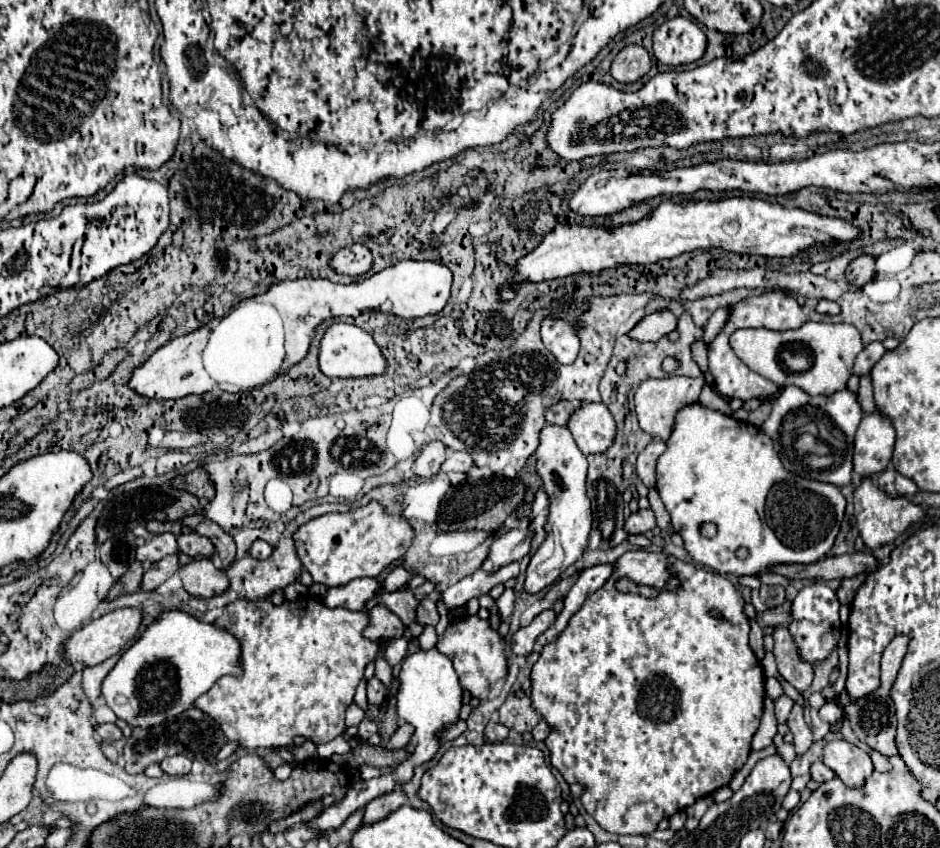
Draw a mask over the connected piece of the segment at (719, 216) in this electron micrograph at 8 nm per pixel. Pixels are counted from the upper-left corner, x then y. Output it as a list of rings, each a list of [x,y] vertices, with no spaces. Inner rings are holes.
[[[728,197],[720,201],[660,203],[652,215],[618,227],[582,227],[556,225],[544,235],[540,245],[520,257],[512,279],[498,291],[500,301],[516,297],[516,285],[564,279],[578,273],[596,273],[622,265],[648,265],[660,259],[678,257],[694,249],[720,247],[734,253],[752,253],[764,257],[792,257],[814,243],[830,245],[834,241],[852,241],[860,235],[856,227],[842,219],[822,217],[804,209],[782,207],[750,197]]]

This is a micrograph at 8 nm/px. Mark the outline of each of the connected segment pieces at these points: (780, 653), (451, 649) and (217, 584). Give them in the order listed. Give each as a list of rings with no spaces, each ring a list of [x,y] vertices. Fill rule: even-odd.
[[[786,627],[774,629],[774,655],[778,663],[780,675],[802,695],[808,691],[814,679],[814,667],[800,659],[800,651],[796,651],[796,643],[792,643],[792,635]]]
[[[470,615],[458,623],[450,623],[446,631],[438,637],[436,649],[446,655],[460,679],[460,685],[472,693],[476,699],[488,699],[492,687],[496,685],[498,679],[506,677],[508,665],[504,657],[504,639],[498,635],[496,629],[492,629],[490,621],[480,619],[478,615]]]
[[[192,559],[190,563],[178,569],[178,575],[182,579],[182,587],[192,597],[208,599],[220,595],[228,587],[228,579],[224,571],[216,569],[210,559]]]

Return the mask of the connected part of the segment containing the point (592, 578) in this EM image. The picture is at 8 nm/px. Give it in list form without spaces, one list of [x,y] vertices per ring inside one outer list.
[[[600,563],[600,565],[584,569],[582,575],[580,575],[580,579],[572,585],[572,589],[568,591],[568,595],[564,597],[564,611],[558,615],[558,621],[538,637],[538,643],[546,645],[550,641],[556,641],[558,635],[560,635],[560,631],[566,627],[568,619],[572,617],[572,613],[576,613],[580,609],[580,605],[584,603],[584,599],[588,595],[592,595],[594,591],[598,591],[600,587],[604,587],[604,583],[610,579],[612,571],[614,571],[614,565],[610,565],[610,563],[604,563],[604,565]]]

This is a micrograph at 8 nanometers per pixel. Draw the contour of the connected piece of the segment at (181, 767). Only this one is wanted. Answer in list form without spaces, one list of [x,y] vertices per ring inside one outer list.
[[[174,755],[174,757],[166,757],[162,763],[160,763],[160,767],[162,767],[162,771],[164,773],[168,773],[168,775],[188,775],[190,773],[190,765],[192,765],[192,761],[188,759],[188,757],[184,757],[184,755]]]

